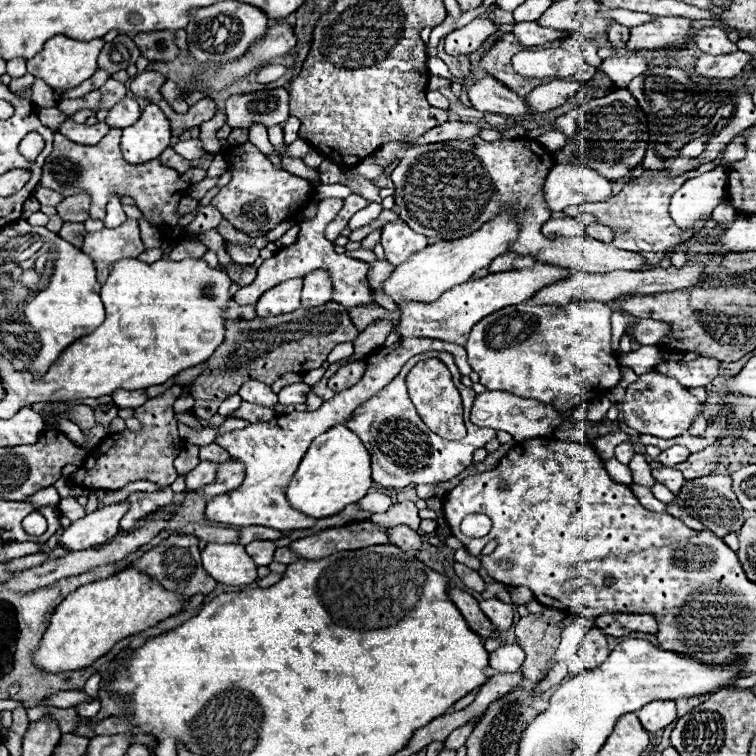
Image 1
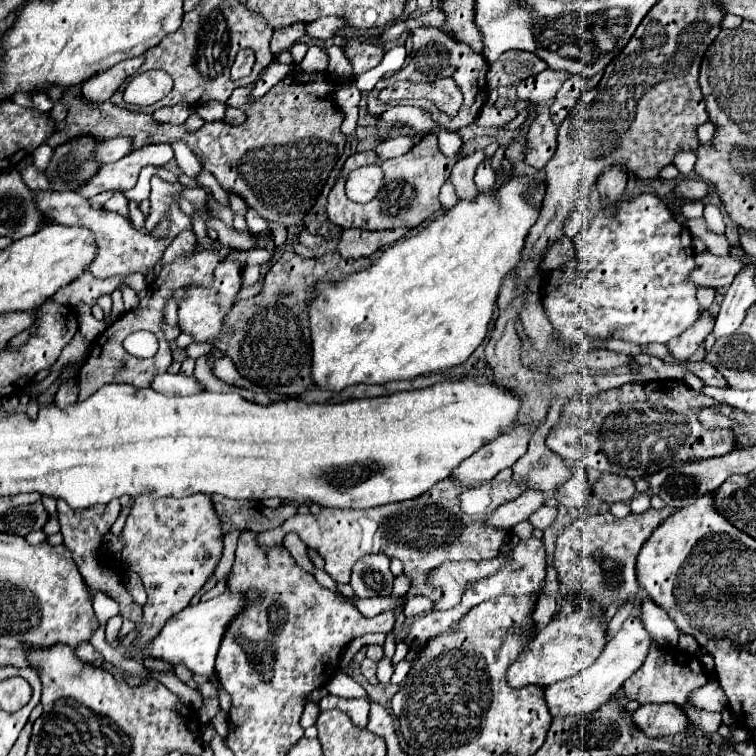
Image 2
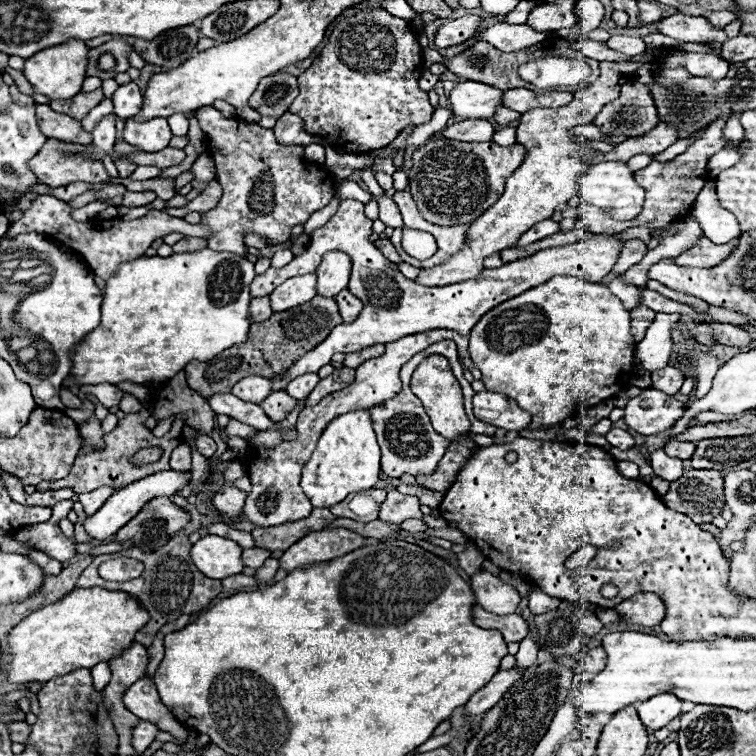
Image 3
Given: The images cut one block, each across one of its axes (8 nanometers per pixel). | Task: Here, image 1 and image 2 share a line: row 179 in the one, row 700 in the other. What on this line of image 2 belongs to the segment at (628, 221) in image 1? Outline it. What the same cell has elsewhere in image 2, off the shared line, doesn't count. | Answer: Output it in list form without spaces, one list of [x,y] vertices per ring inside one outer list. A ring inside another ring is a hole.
[[[652,642],[650,654],[648,654],[642,667],[624,684],[624,692],[626,692],[626,698],[628,698],[628,700],[638,700],[640,704],[648,704],[648,702],[676,702],[676,704],[682,706],[684,712],[688,714],[690,724],[694,724],[694,726],[698,726],[698,728],[702,728],[702,730],[706,730],[706,732],[716,732],[716,730],[718,730],[718,724],[722,723],[721,715],[716,712],[698,710],[690,704],[689,700],[690,694],[695,689],[704,686],[706,682],[708,682],[708,672],[706,672],[706,668],[702,668],[702,662],[700,662],[698,658],[688,656],[688,654],[680,652],[680,650],[666,650],[666,654],[664,654],[662,648],[660,648],[656,642]]]

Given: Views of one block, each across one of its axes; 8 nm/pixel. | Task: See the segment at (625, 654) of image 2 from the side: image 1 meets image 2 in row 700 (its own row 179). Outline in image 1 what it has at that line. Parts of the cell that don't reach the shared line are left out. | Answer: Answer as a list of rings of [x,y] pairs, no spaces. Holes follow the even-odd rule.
[[[556,164],[542,188],[544,204],[550,212],[562,212],[568,206],[584,202],[602,202],[612,194],[612,184],[586,166]]]

